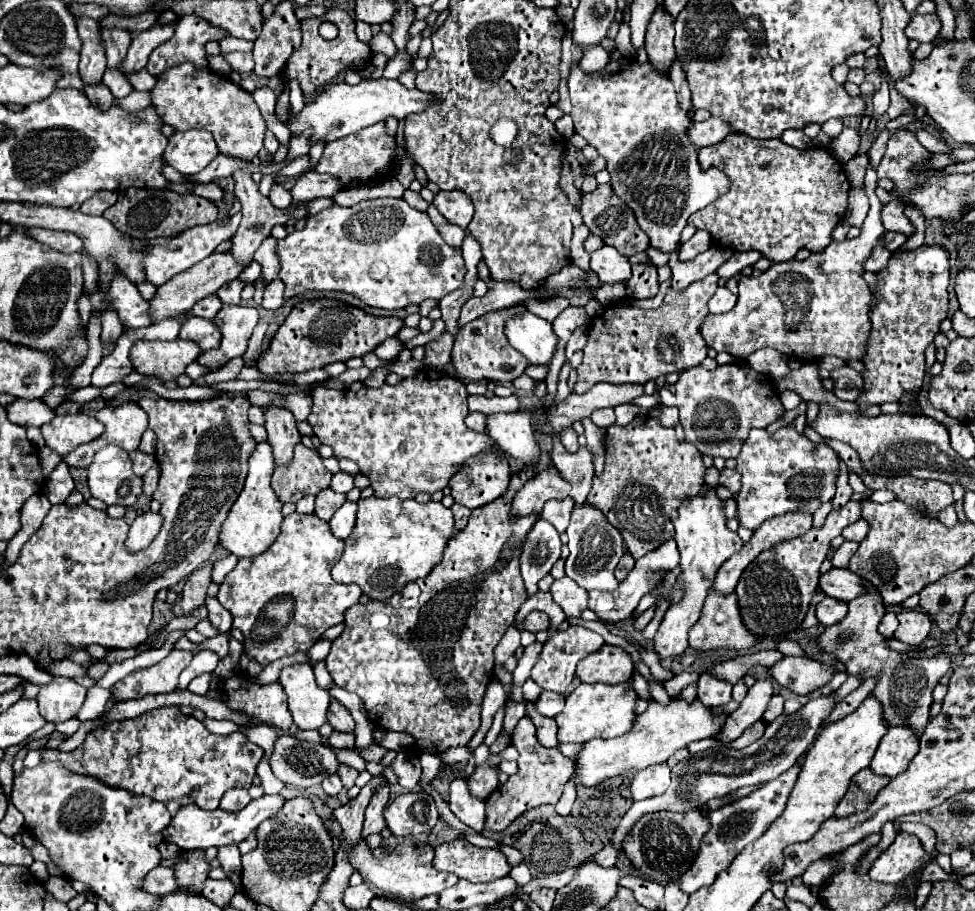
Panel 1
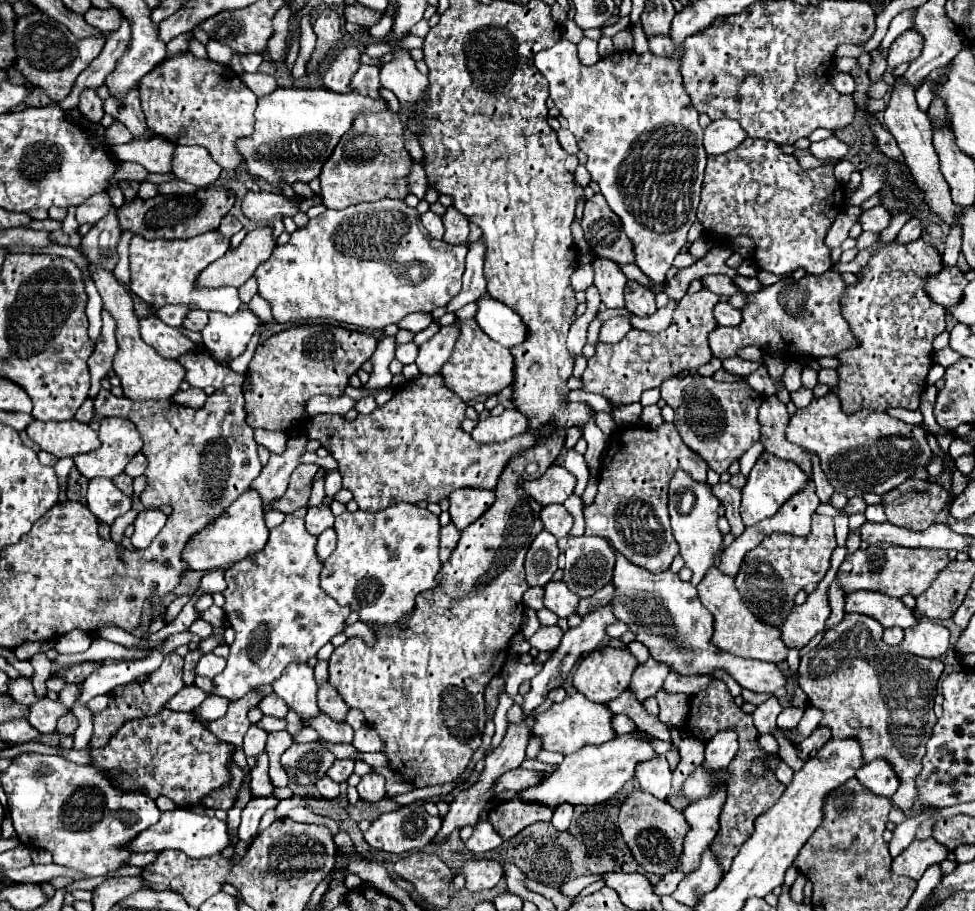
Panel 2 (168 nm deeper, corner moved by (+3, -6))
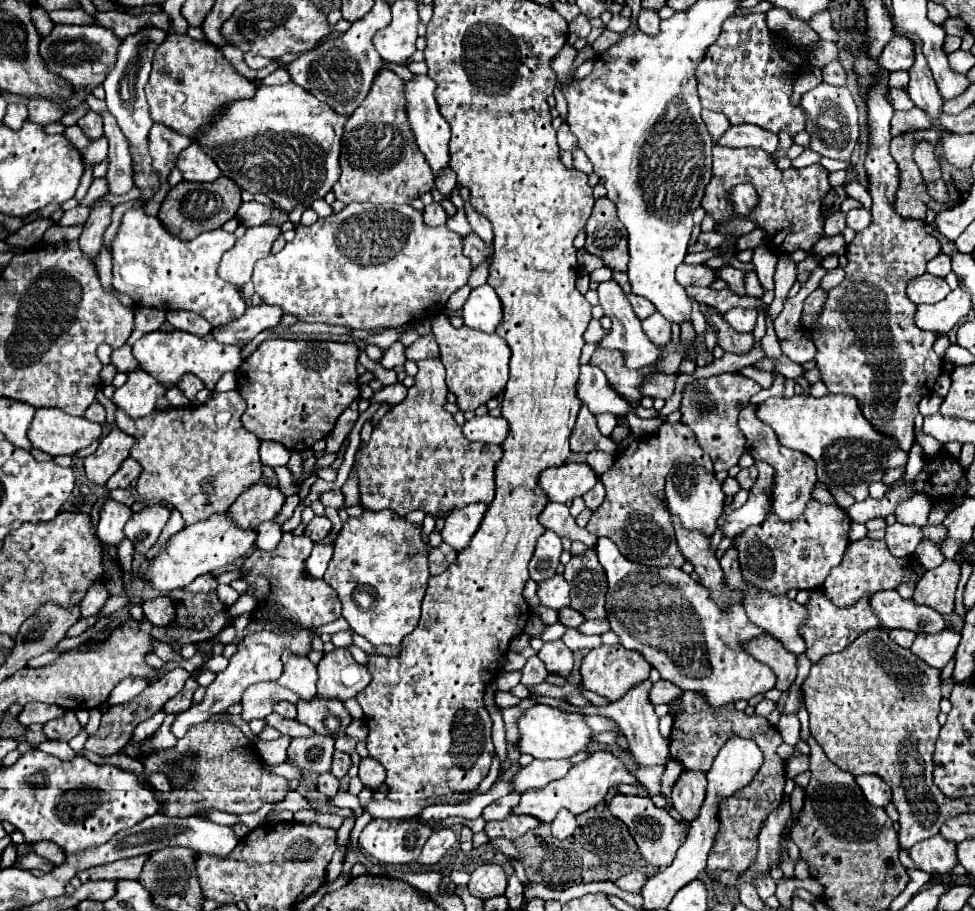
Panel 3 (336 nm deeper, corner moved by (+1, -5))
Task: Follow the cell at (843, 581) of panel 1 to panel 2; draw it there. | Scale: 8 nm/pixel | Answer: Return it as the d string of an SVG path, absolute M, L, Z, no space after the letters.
M858 590L858 594L846 596L846 612L860 612L876 618L884 628L900 626L910 628L916 624L914 612L906 608L898 598L886 594L874 594L870 590Z

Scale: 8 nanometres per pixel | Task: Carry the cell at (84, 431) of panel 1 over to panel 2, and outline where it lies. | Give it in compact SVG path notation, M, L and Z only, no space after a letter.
M34 420L26 428L28 436L46 452L56 458L72 458L76 454L92 452L100 446L98 434L82 422L66 420L66 422L40 422Z

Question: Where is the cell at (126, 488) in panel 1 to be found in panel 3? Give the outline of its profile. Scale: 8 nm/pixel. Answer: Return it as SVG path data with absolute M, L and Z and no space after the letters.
M106 501L100 507L100 523L98 523L98 539L106 545L118 545L124 539L124 525L130 519L132 511L116 501Z

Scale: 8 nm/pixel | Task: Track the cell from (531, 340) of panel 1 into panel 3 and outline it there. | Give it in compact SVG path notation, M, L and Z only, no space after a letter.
M488 283L476 287L470 293L470 297L462 307L462 319L464 319L464 325L472 329L478 329L484 333L496 331L496 327L502 321L502 305L496 291Z

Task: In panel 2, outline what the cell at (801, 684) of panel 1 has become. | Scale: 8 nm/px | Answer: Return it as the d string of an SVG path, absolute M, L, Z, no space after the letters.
M616 552L616 566L612 578L616 592L612 598L614 614L618 620L626 622L658 662L666 662L678 674L712 674L714 668L724 668L742 688L752 692L772 694L784 688L788 676L770 662L746 660L718 650L710 644L712 636L712 614L702 606L698 590L690 582L682 582L678 574L666 570L652 574Z

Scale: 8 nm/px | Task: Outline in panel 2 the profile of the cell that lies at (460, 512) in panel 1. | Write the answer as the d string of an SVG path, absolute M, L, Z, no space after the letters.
M454 522L442 526L442 530L440 530L440 560L442 562L446 562L450 558L458 540L460 540L460 530L456 530Z

